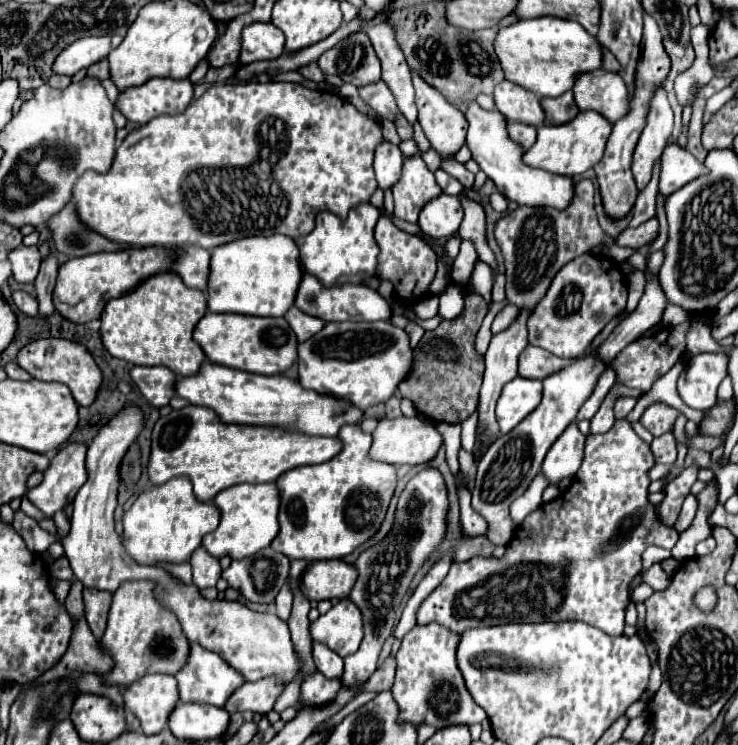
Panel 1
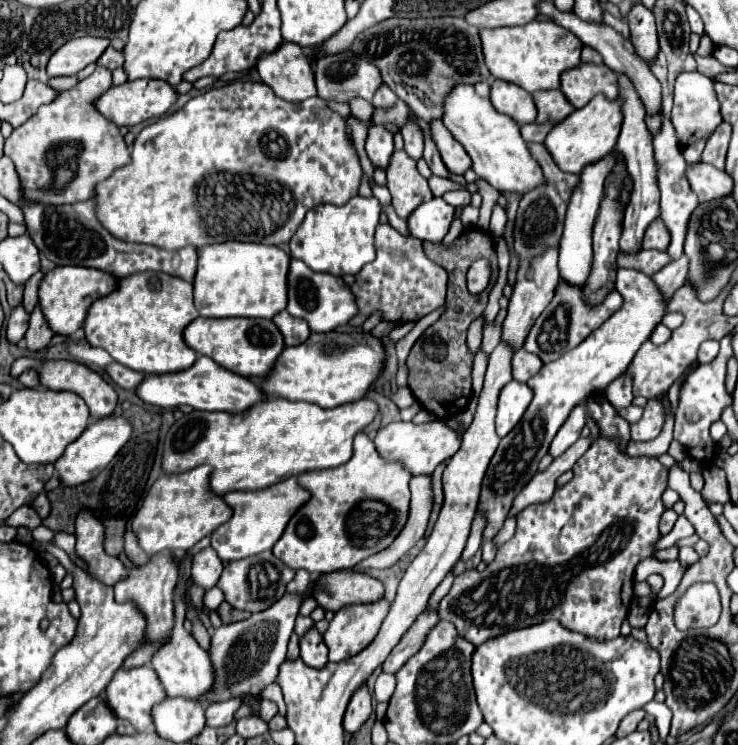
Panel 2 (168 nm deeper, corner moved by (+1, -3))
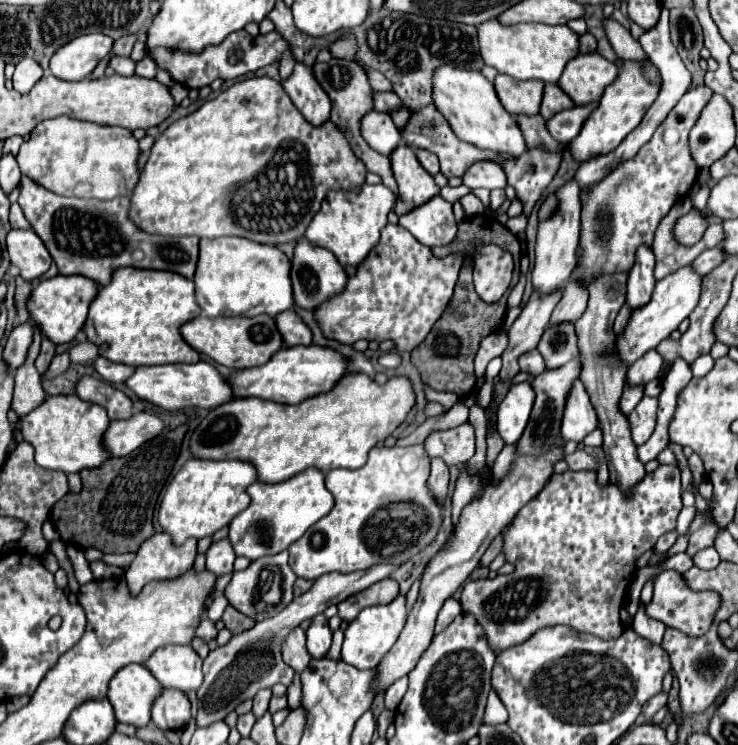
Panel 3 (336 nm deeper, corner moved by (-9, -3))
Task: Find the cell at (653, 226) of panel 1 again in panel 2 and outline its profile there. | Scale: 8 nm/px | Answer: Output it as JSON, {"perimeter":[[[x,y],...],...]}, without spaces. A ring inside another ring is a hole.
{"perimeter":[[[661,218],[653,220],[653,224],[649,224],[647,232],[645,232],[645,240],[643,240],[643,248],[653,248],[653,250],[667,250],[671,242],[671,234],[667,230],[667,226],[663,224]]]}

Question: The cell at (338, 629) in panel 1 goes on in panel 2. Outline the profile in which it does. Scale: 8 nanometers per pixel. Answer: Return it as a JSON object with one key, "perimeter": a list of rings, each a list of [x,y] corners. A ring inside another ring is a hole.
{"perimeter":[[[383,598],[377,604],[355,604],[341,608],[323,636],[329,648],[329,662],[341,662],[367,648],[389,614],[389,606],[389,600]]]}

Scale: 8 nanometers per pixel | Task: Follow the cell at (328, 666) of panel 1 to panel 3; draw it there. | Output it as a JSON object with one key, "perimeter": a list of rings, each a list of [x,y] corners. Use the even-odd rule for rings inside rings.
{"perimeter":[[[319,614],[311,620],[311,626],[307,630],[307,650],[311,658],[321,660],[327,656],[329,646],[331,646],[331,628],[327,624],[327,618]]]}

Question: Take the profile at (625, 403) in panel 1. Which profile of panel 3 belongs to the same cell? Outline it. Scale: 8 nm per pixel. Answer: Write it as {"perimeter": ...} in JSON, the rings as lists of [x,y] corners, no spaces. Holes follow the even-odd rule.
{"perimeter":[[[649,350],[633,366],[629,366],[627,384],[629,386],[643,386],[643,384],[651,382],[653,378],[659,376],[661,366],[663,366],[663,358],[655,350]]]}

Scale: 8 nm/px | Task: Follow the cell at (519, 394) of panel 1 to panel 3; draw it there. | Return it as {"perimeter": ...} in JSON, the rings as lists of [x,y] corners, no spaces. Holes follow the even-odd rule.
{"perimeter":[[[525,380],[523,384],[515,384],[507,392],[497,410],[497,432],[505,440],[505,444],[515,444],[523,434],[533,408],[533,400],[535,390],[531,388],[529,380]]]}

